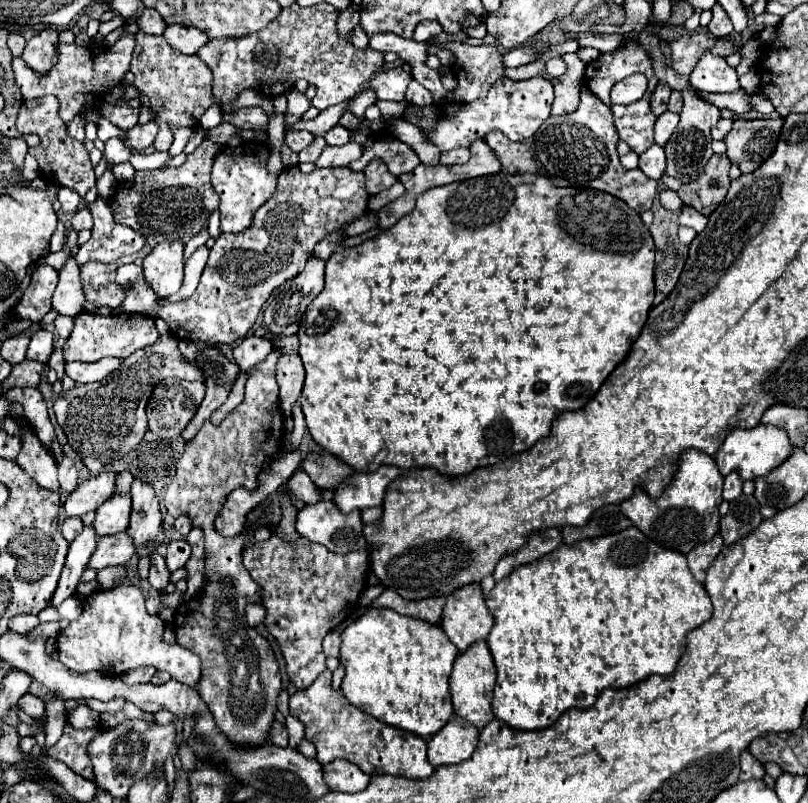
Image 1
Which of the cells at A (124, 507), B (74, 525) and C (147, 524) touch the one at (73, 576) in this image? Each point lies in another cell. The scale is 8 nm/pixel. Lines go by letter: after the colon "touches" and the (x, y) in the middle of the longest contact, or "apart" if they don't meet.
A: touches (94, 531)
B: touches (78, 535)
C: apart

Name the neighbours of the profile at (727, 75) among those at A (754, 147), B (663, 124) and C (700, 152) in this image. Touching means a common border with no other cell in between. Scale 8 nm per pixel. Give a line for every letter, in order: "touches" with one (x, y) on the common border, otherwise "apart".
A: apart
B: apart
C: touches (691, 84)

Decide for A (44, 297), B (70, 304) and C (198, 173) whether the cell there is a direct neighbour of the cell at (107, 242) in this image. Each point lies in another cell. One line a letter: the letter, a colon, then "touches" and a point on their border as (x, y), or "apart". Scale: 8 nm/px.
A: apart
B: touches (75, 263)
C: touches (127, 226)

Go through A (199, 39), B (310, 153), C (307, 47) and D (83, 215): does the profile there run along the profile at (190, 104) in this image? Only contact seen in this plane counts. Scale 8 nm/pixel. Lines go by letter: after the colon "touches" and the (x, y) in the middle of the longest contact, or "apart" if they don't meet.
A: touches (176, 48)
B: apart
C: touches (211, 86)
D: apart

